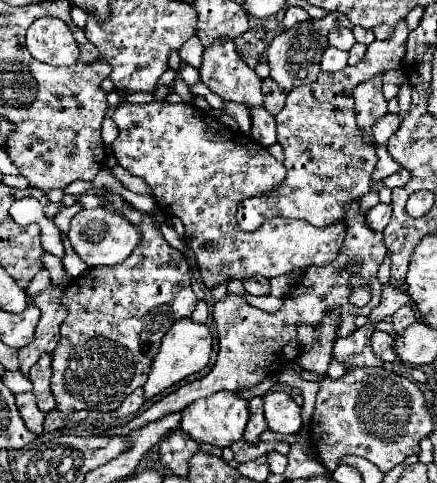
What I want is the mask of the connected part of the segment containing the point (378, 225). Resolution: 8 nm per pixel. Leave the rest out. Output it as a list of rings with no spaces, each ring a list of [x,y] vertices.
[[[378,204],[378,206],[374,206],[366,214],[368,226],[374,228],[376,232],[382,232],[386,228],[386,224],[390,222],[390,212],[392,212],[392,206],[390,204]]]

